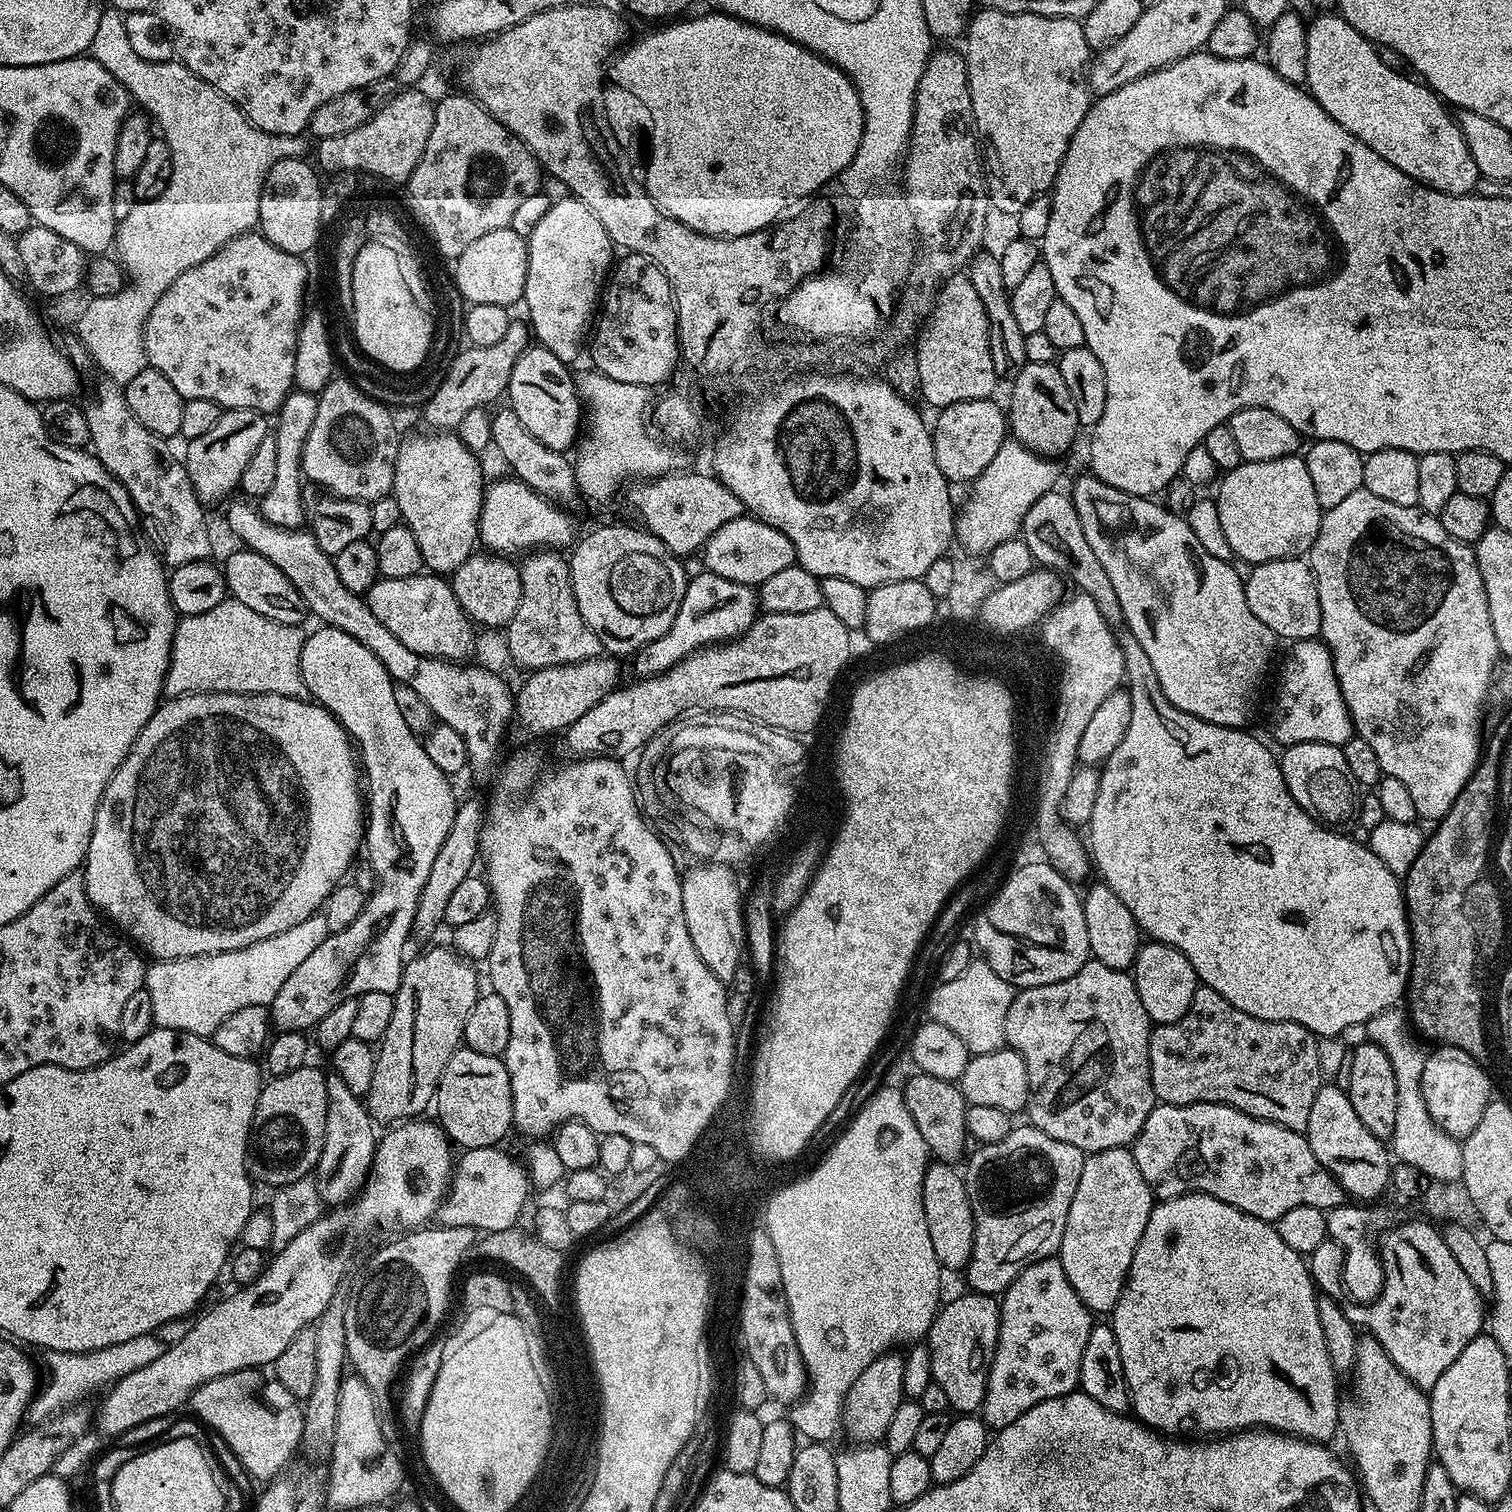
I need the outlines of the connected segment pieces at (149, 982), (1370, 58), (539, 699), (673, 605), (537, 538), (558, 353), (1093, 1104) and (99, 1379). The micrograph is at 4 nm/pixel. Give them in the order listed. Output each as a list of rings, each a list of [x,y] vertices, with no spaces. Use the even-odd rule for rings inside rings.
[[[317,914],[306,918],[306,922],[298,922],[298,926],[290,926],[290,930],[282,930],[282,934],[262,938],[262,942],[245,948],[149,963],[144,988],[150,994],[150,1006],[154,1009],[153,1025],[211,1037],[234,1010],[242,1010],[242,1006],[271,1005],[286,978],[290,978],[329,935],[326,918]]]
[[[1316,14],[1313,20],[1307,21],[1308,37],[1306,38],[1306,81],[1307,91],[1338,122],[1338,126],[1346,126],[1354,138],[1366,142],[1370,150],[1382,154],[1390,166],[1398,166],[1402,174],[1424,184],[1428,188],[1437,188],[1440,192],[1448,192],[1451,196],[1466,196],[1473,191],[1476,180],[1481,179],[1480,171],[1474,166],[1474,158],[1470,158],[1470,150],[1466,146],[1466,138],[1462,138],[1462,130],[1457,117],[1452,116],[1449,105],[1441,100],[1427,84],[1410,82],[1410,78],[1402,78],[1402,74],[1394,74],[1386,62],[1382,62],[1377,45],[1368,40],[1339,14]]]
[[[608,654],[595,656],[593,660],[583,660],[573,664],[559,664],[558,666],[546,666],[537,668],[520,692],[514,696],[514,724],[522,731],[529,732],[532,736],[548,736],[551,732],[563,733],[586,710],[598,706],[602,698],[616,691],[620,680],[619,659]]]
[[[604,524],[589,536],[581,535],[570,555],[578,610],[586,626],[598,634],[604,652],[620,658],[631,657],[670,630],[690,579],[680,565],[683,563],[657,536],[651,536],[643,527],[635,527]]]
[[[507,479],[496,480],[493,484],[491,481],[485,487],[484,505],[480,511],[479,543],[489,553],[509,558],[515,557],[515,552],[527,554],[533,550],[547,548],[567,549],[577,535],[575,522],[564,513],[567,511],[547,500],[545,496],[530,490],[530,486],[526,486],[521,480]]]
[[[575,198],[560,200],[552,204],[536,220],[532,233],[527,233],[528,265],[526,266],[526,286],[524,287],[523,307],[528,307],[527,323],[530,332],[538,339],[539,347],[550,350],[554,358],[563,364],[575,365],[580,351],[585,351],[586,341],[594,328],[594,317],[598,312],[598,305],[602,300],[602,289],[606,284],[606,277],[614,264],[614,245],[611,238],[602,230],[602,222],[594,218],[594,214]]]
[[[1089,958],[1070,978],[1062,982],[1050,982],[1046,986],[1019,989],[1010,1002],[1010,1010],[1006,1010],[1006,1030],[1004,1042],[1013,1048],[1026,1062],[1028,1075],[1027,1123],[1031,1127],[1042,1130],[1042,1134],[1050,1134],[1050,1138],[1058,1138],[1058,1142],[1070,1142],[1070,1146],[1078,1146],[1085,1154],[1110,1150],[1111,1148],[1128,1148],[1138,1138],[1142,1126],[1146,1126],[1146,1118],[1156,1109],[1157,1099],[1154,1086],[1150,1082],[1150,1034],[1153,1022],[1146,1014],[1146,1006],[1142,1006],[1142,998],[1138,998],[1135,979],[1127,971],[1119,972],[1102,962]]]
[[[147,1332],[138,1338],[129,1338],[127,1342],[118,1342],[114,1346],[93,1352],[48,1352],[48,1381],[45,1384],[43,1381],[30,1405],[31,1419],[33,1416],[33,1421],[47,1421],[65,1409],[87,1401],[91,1392],[99,1393],[117,1380],[126,1378],[126,1374],[134,1374],[134,1370],[150,1366],[150,1362],[162,1358],[166,1347],[165,1341],[160,1341],[158,1337],[159,1335]]]

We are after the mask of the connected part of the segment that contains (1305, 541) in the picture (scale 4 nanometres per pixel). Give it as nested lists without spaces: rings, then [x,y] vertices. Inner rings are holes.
[[[1303,455],[1274,458],[1274,462],[1250,462],[1239,464],[1234,470],[1223,473],[1220,489],[1214,494],[1222,531],[1230,544],[1233,557],[1245,565],[1255,566],[1271,560],[1300,558],[1318,538],[1322,509],[1310,483],[1310,470],[1306,470]]]

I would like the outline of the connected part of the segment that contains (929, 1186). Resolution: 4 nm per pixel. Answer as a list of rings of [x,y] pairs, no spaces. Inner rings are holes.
[[[929,1163],[922,1182],[924,1225],[930,1230],[932,1254],[938,1258],[941,1269],[967,1269],[974,1250],[974,1214],[961,1169],[956,1164]]]

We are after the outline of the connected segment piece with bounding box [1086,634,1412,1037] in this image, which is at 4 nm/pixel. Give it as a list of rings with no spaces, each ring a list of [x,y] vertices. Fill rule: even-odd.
[[[1130,634],[1121,635],[1119,641],[1120,649],[1125,656],[1124,679],[1126,681],[1126,691],[1131,698],[1130,726],[1126,726],[1124,743],[1118,746],[1118,750],[1114,750],[1114,754],[1110,754],[1110,758],[1103,765],[1100,774],[1100,800],[1094,802],[1094,814],[1090,818],[1088,825],[1086,825],[1086,836],[1087,832],[1089,836],[1087,836],[1087,839],[1089,841],[1096,840],[1096,848],[1094,844],[1094,868],[1097,873],[1100,871],[1104,875],[1101,876],[1103,883],[1108,884],[1110,890],[1114,890],[1114,894],[1118,894],[1118,898],[1122,898],[1122,902],[1126,902],[1126,910],[1130,910],[1130,914],[1134,914],[1136,923],[1140,925],[1141,933],[1145,937],[1161,944],[1174,946],[1182,954],[1186,954],[1190,966],[1194,966],[1197,981],[1203,987],[1218,990],[1218,994],[1222,994],[1222,998],[1226,998],[1226,1002],[1230,1002],[1238,1010],[1242,1010],[1254,1018],[1277,1020],[1278,1022],[1294,1022],[1298,1026],[1310,1030],[1317,1037],[1340,1036],[1344,1034],[1347,1028],[1352,1028],[1355,1024],[1360,1024],[1360,1026],[1367,1025],[1368,1020],[1374,1018],[1374,1014],[1382,1014],[1382,1010],[1397,1007],[1405,999],[1408,990],[1407,979],[1401,978],[1401,976],[1412,971],[1412,929],[1408,927],[1408,910],[1404,906],[1404,890],[1401,877],[1396,876],[1390,870],[1386,870],[1386,866],[1382,866],[1380,859],[1369,850],[1367,843],[1360,841],[1359,844],[1358,841],[1351,840],[1348,836],[1343,836],[1340,833],[1343,831],[1333,830],[1331,827],[1325,826],[1315,816],[1310,815],[1305,808],[1298,806],[1298,802],[1290,794],[1286,782],[1279,775],[1280,761],[1275,751],[1272,753],[1258,737],[1251,736],[1248,730],[1237,731],[1234,728],[1218,726],[1214,722],[1206,722],[1194,714],[1186,714],[1186,710],[1178,710],[1178,706],[1174,706],[1170,702],[1170,698],[1166,698],[1166,694],[1162,694],[1162,686],[1158,686],[1158,674],[1154,674],[1154,666],[1150,663],[1150,658],[1146,655],[1146,652],[1142,650],[1142,646],[1138,646],[1138,642]]]

